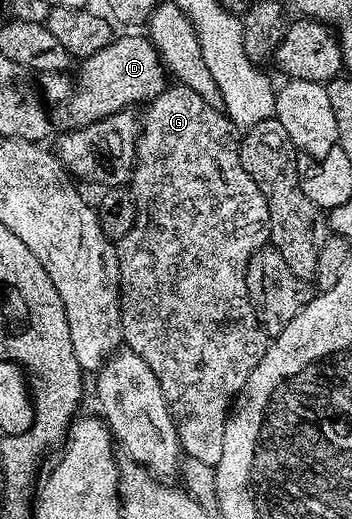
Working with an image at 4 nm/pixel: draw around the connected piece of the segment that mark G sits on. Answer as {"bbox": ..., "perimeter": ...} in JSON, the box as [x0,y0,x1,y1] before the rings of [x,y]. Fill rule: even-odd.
{"bbox":[116,83,269,466],"perimeter":[[[181,83],[166,86],[155,99],[148,101],[146,108],[149,109],[146,110],[145,116],[143,112],[143,119],[140,121],[137,132],[137,159],[133,165],[131,177],[131,191],[137,207],[137,217],[131,230],[120,237],[121,244],[119,242],[116,245],[121,289],[123,344],[135,354],[139,354],[139,358],[143,358],[147,366],[151,366],[151,374],[159,378],[163,398],[169,404],[169,413],[173,415],[173,421],[177,427],[177,437],[181,443],[182,453],[191,458],[199,458],[199,462],[204,464],[215,466],[223,454],[225,421],[229,419],[231,409],[237,396],[243,390],[251,370],[255,370],[259,358],[263,358],[267,347],[265,331],[261,329],[261,323],[257,321],[257,315],[249,301],[245,271],[251,254],[255,254],[255,250],[266,247],[269,240],[269,211],[259,186],[255,186],[251,174],[243,170],[238,133],[235,131],[233,121],[225,115],[222,109],[209,106],[207,102],[203,102],[203,98],[195,90],[185,88]]]}

